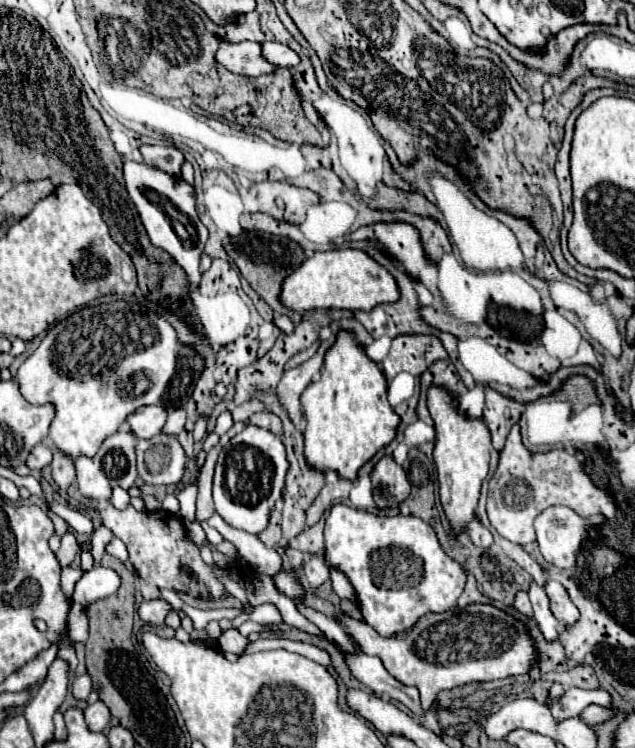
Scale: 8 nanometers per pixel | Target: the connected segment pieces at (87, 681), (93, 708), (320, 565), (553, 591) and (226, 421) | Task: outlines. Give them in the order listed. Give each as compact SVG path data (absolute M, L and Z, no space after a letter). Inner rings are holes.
M85 671L83 675L75 677L75 681L73 681L73 695L77 699L87 699L89 697L89 691L91 691L91 685L93 685L91 675Z
M97 699L95 703L87 705L85 719L87 719L87 725L91 727L91 731L103 731L105 725L111 721L111 711L103 701Z
M311 553L307 563L305 563L305 575L307 575L307 581L311 587L319 587L323 581L329 579L329 565L327 561L317 555L317 553Z
M549 579L547 585L547 595L551 601L551 611L559 621L565 621L567 625L575 625L579 621L579 609L573 605L573 601L569 599L565 587L559 581Z
M225 409L219 417L217 417L217 425L215 425L215 433L217 435L223 435L229 427L233 425L233 417L231 417L231 411Z

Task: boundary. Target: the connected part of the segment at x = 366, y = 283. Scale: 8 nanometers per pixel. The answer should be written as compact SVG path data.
M361 249L313 253L283 283L283 303L293 311L309 309L363 309L395 303L401 297L395 277Z

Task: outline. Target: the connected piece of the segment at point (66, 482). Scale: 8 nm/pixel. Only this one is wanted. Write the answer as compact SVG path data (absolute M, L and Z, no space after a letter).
M57 449L53 453L51 469L53 469L53 479L59 485L59 489L65 491L75 481L75 465L73 465L73 459L69 455L57 451Z

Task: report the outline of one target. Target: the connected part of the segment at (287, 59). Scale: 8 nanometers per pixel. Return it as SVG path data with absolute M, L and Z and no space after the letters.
M275 43L275 49L267 45L263 49L263 55L267 55L271 63L279 63L279 67L295 67L301 61L299 55L289 45L283 45L283 43Z

